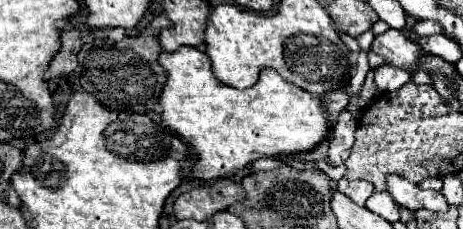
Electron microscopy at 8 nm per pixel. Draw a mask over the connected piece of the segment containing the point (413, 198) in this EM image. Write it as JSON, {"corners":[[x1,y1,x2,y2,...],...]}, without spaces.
{"corners":[[389,175,387,177,387,191,391,193,391,197,407,207,407,209,435,209,435,211,445,211,447,209,447,201,441,195,441,191,423,191,417,185,413,185,411,181,399,177,399,175]]}

